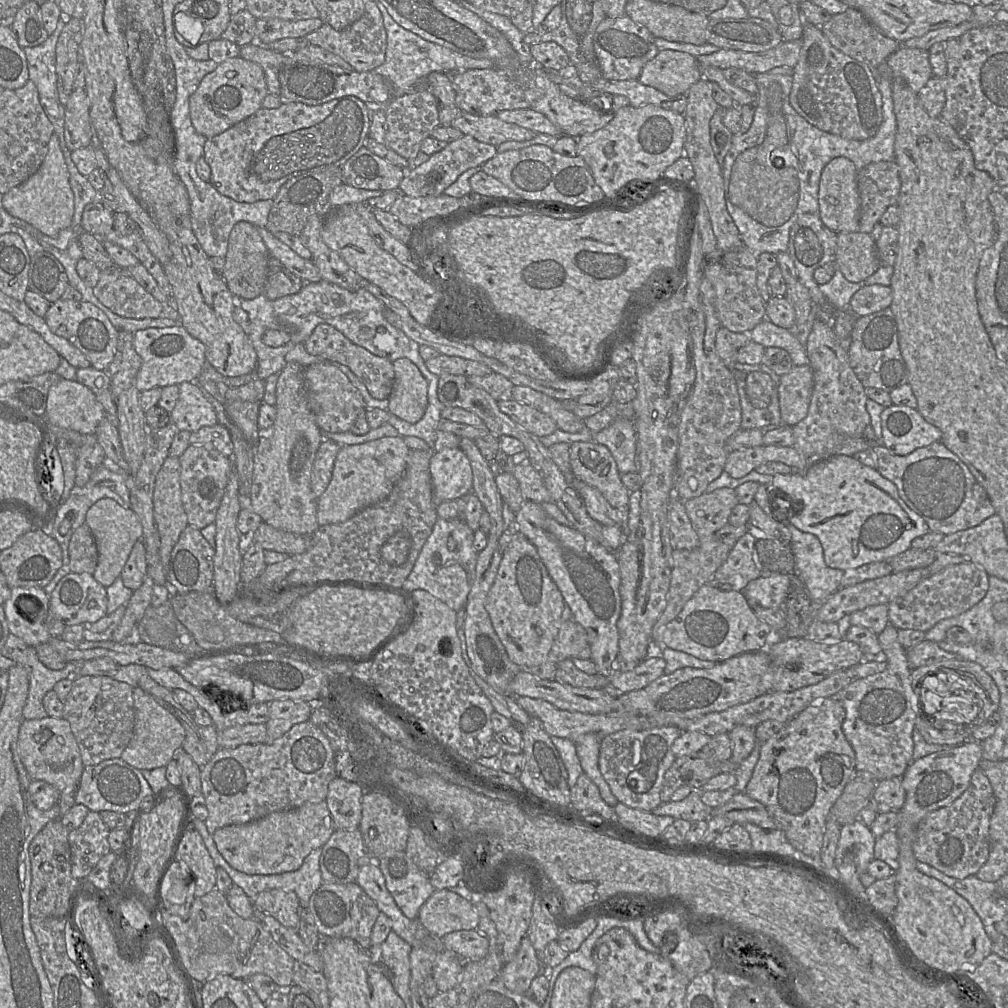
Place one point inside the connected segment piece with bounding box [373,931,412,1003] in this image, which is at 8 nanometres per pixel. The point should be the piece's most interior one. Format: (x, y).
(394, 953)

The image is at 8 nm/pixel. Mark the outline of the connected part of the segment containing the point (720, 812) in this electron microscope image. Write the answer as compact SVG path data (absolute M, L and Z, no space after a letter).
M737 792L724 805L712 808L711 817L716 816L725 817L738 824L752 823L765 830L778 829L766 807L744 792Z

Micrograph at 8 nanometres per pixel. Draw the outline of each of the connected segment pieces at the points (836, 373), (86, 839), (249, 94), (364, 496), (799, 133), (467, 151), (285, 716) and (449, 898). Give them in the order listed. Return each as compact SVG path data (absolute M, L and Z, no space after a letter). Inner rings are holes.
M815 320L805 345L806 353L813 370L813 388L807 415L792 426L793 447L806 459L806 469L813 464L836 455L837 445L847 437L861 437L865 427L870 423L866 409L867 395L865 387L858 379L850 365L846 342L838 339L829 321Z
M89 811L82 824L68 833L71 875L78 883L87 878L98 861L108 854L110 829L98 812Z
M240 55L229 58L218 63L215 70L205 75L196 91L190 96L189 110L192 125L199 134L206 138L218 135L253 115L262 107L262 101L268 94L265 73L259 64L246 60Z
M400 435L341 446L329 485L318 499L319 526L343 523L360 510L384 500L403 475L409 451Z
M766 73L753 74L758 88L757 107L747 132L734 134L729 151L722 165L726 207L740 233L742 244L755 257L763 252L778 254L787 252L789 233L797 218L804 213L818 213L818 190L820 176L826 164L835 157L850 159L859 171L870 163L895 162L896 116L892 98L892 78L879 77L878 88L882 95L883 120L877 133L866 140L845 139L819 130L801 117L791 106L789 95L792 88L791 75Z
M462 135L445 148L430 156L429 160L414 169L408 169L399 188L410 197L439 196L466 170L481 167L497 154L497 146L482 143L469 135Z
M291 699L274 700L269 704L269 719L266 723L265 744L271 744L294 725L309 721L312 705Z
M448 890L434 891L422 905L418 920L436 938L460 930L475 930L479 915L475 905L460 895Z

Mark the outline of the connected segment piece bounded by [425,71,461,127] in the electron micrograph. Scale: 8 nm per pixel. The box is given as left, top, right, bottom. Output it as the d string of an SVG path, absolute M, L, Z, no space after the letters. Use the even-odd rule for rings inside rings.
M434 71L425 78L426 88L436 98L439 124L447 127L461 112L456 105L456 91L451 74L454 73Z

